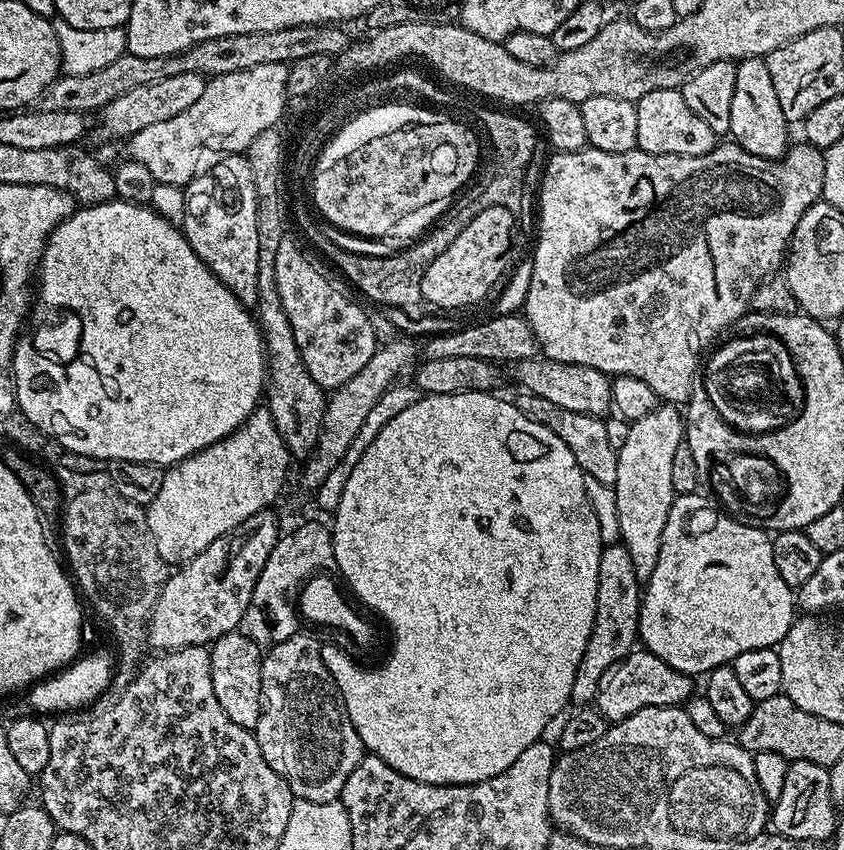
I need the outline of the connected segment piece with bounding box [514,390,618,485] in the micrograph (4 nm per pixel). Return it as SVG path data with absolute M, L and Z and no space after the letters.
M523 390L517 393L514 402L518 410L522 410L526 418L558 434L558 438L566 442L570 454L574 454L574 462L578 462L578 466L586 476L598 478L598 482L615 485L618 478L618 448L614 440L612 444L612 436L608 433L608 428L604 425L605 421L601 417L578 414L575 410L562 410L562 406L554 406L554 402L549 402L547 398L538 398L538 394L530 394Z

